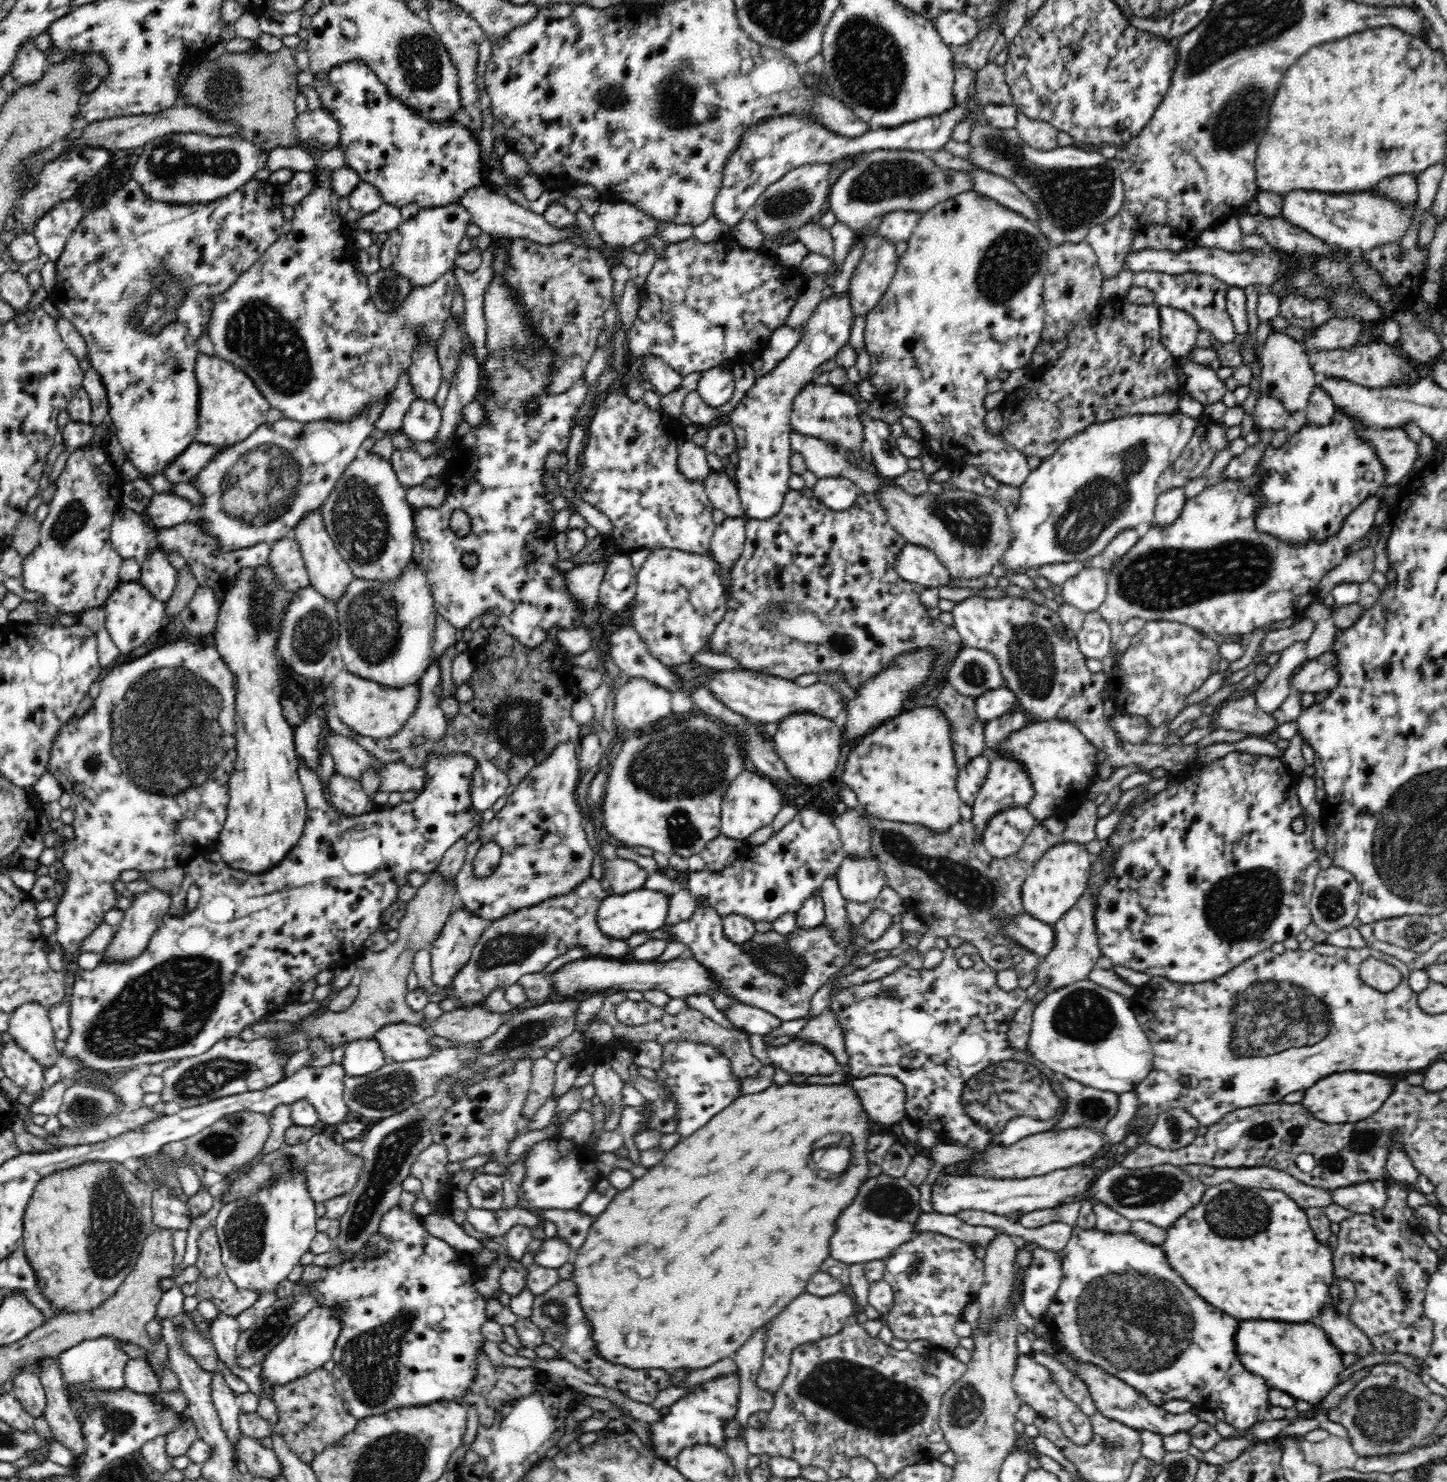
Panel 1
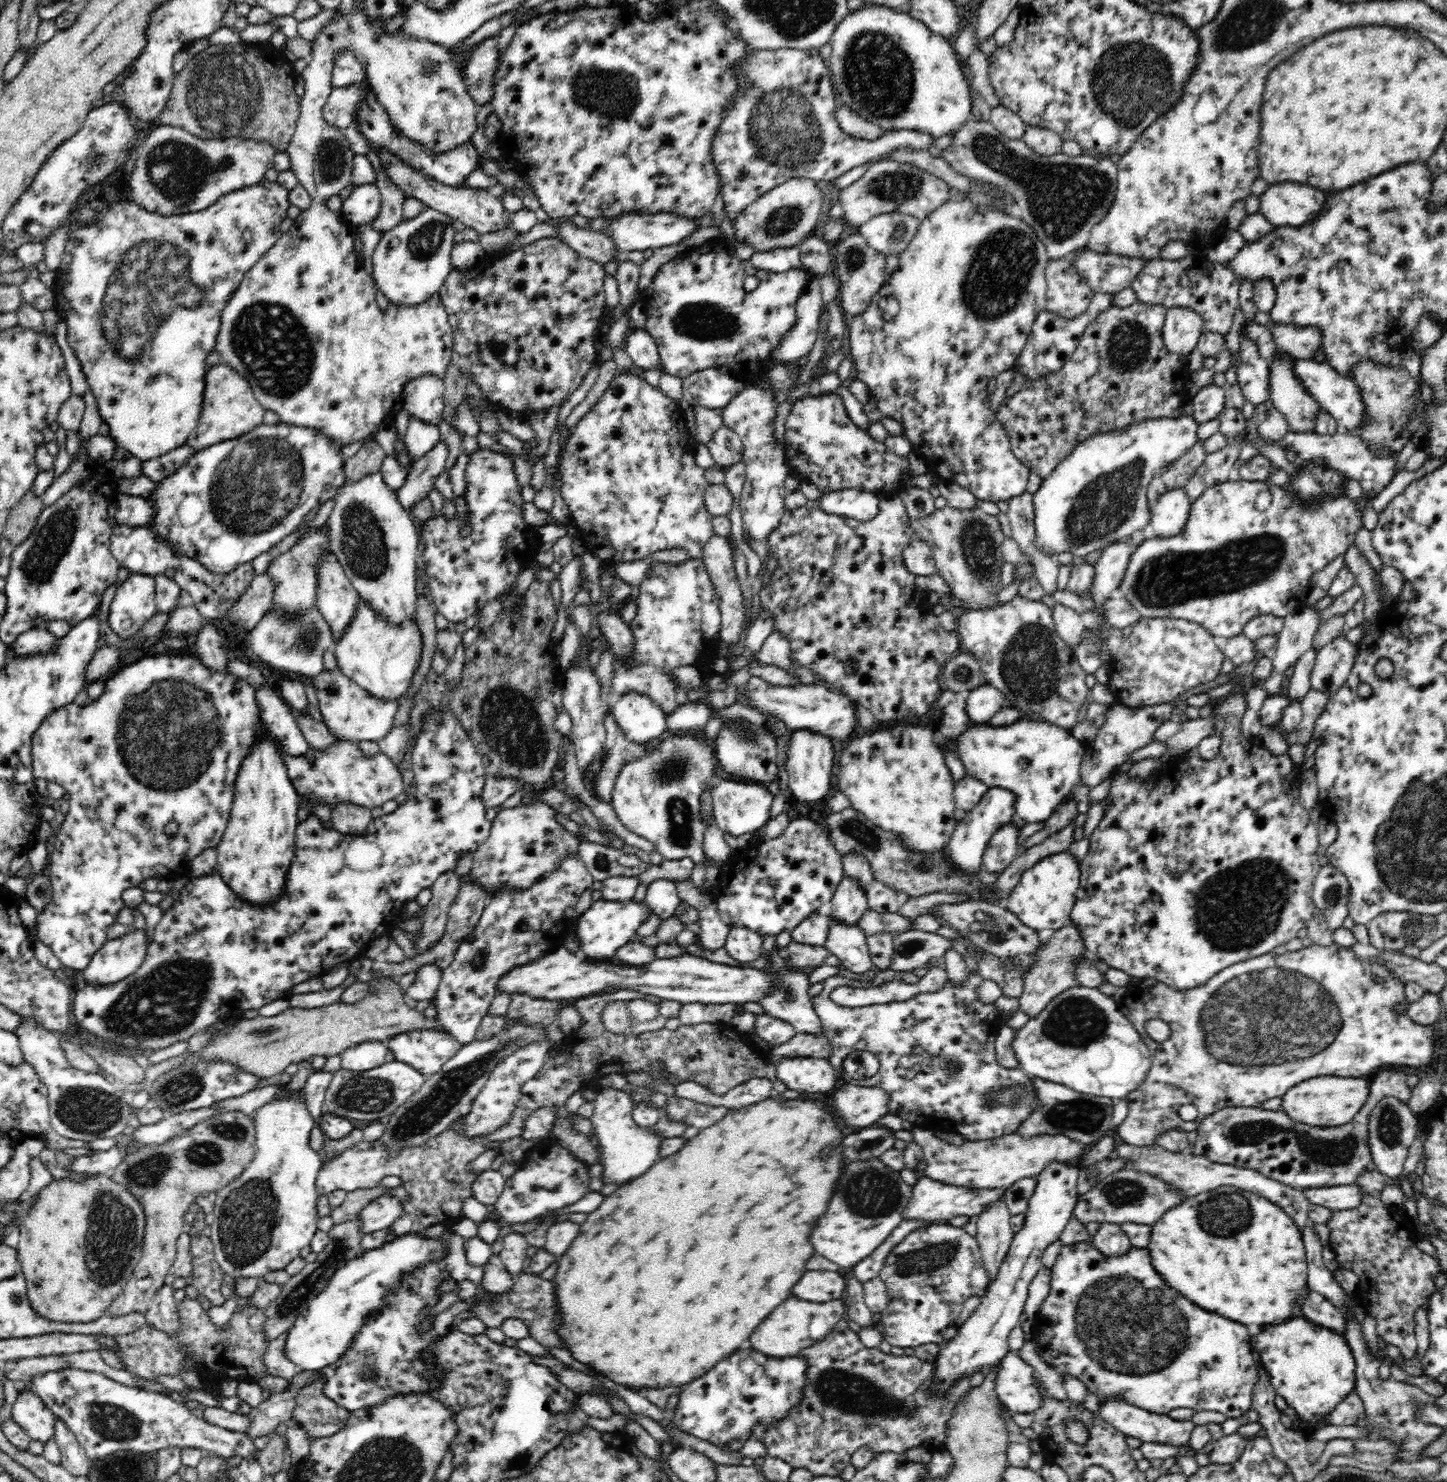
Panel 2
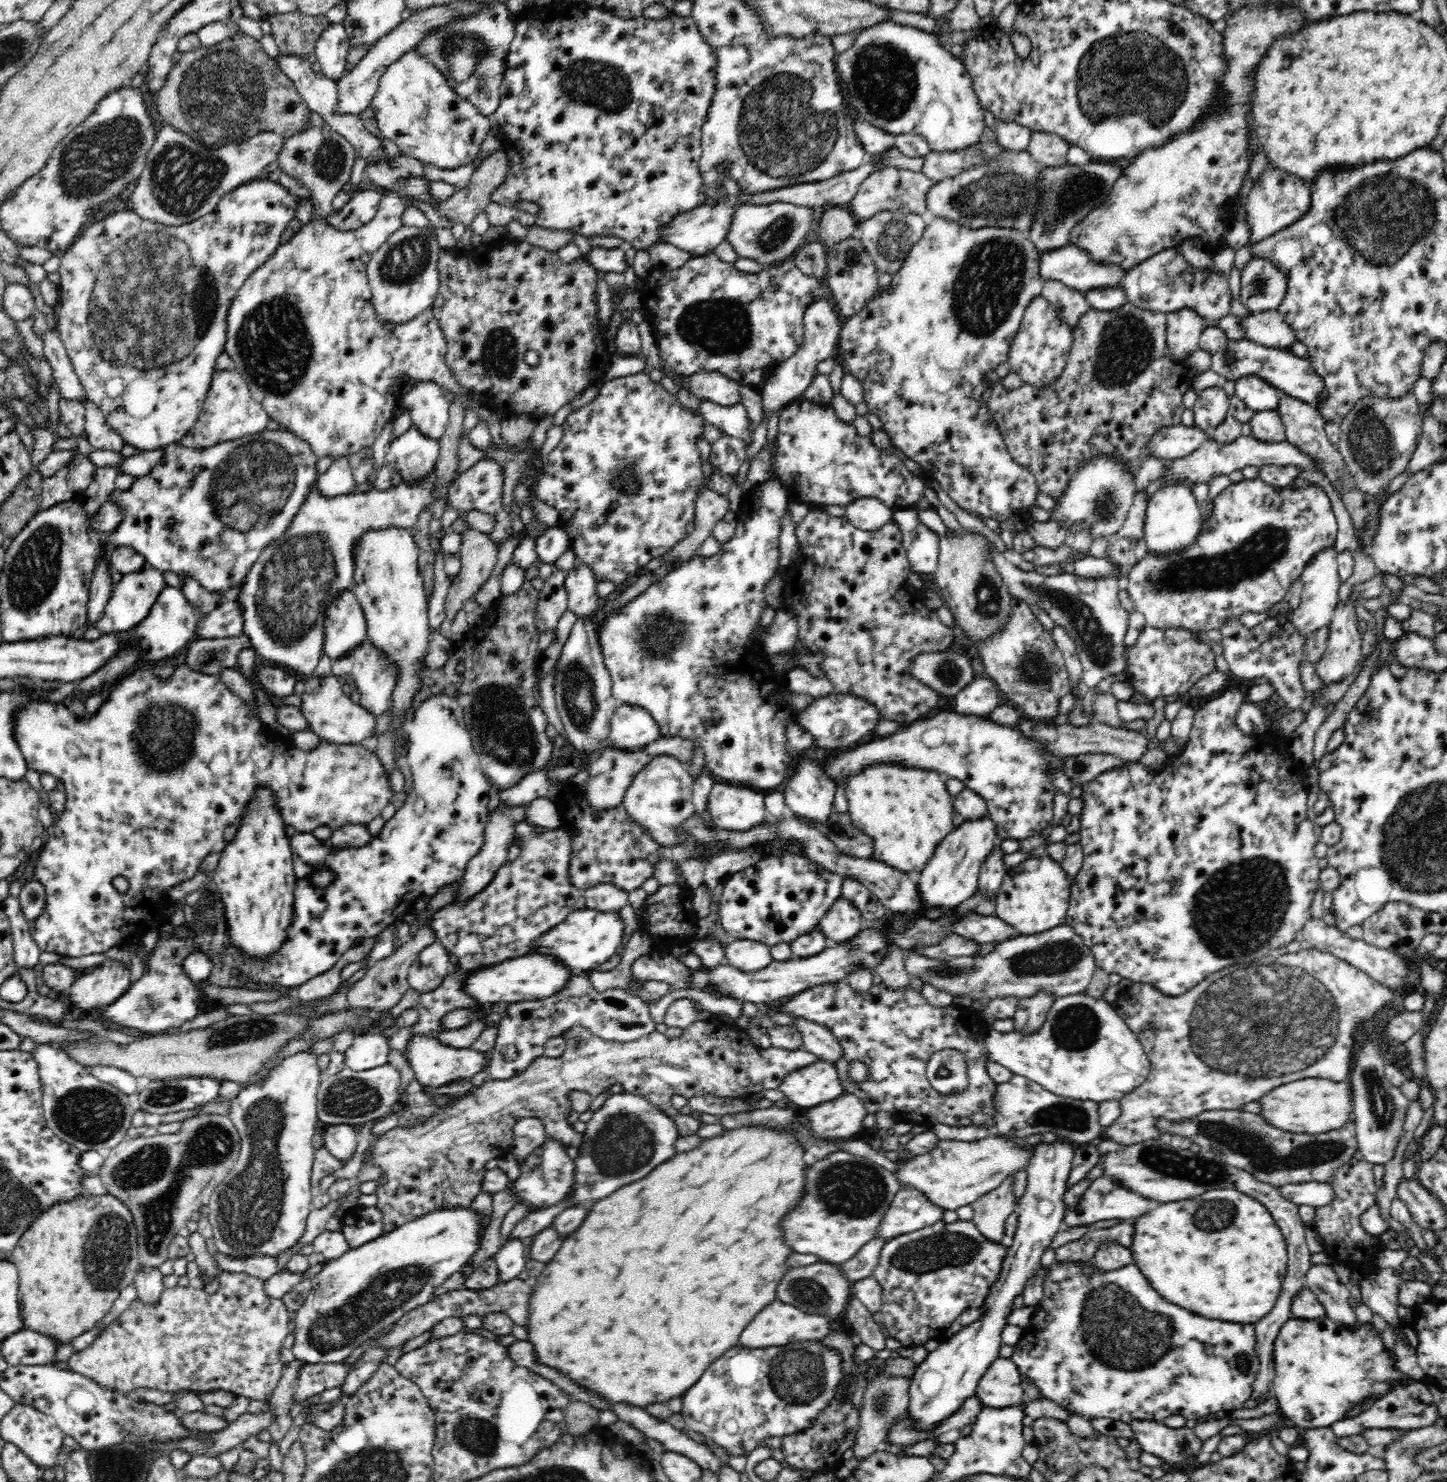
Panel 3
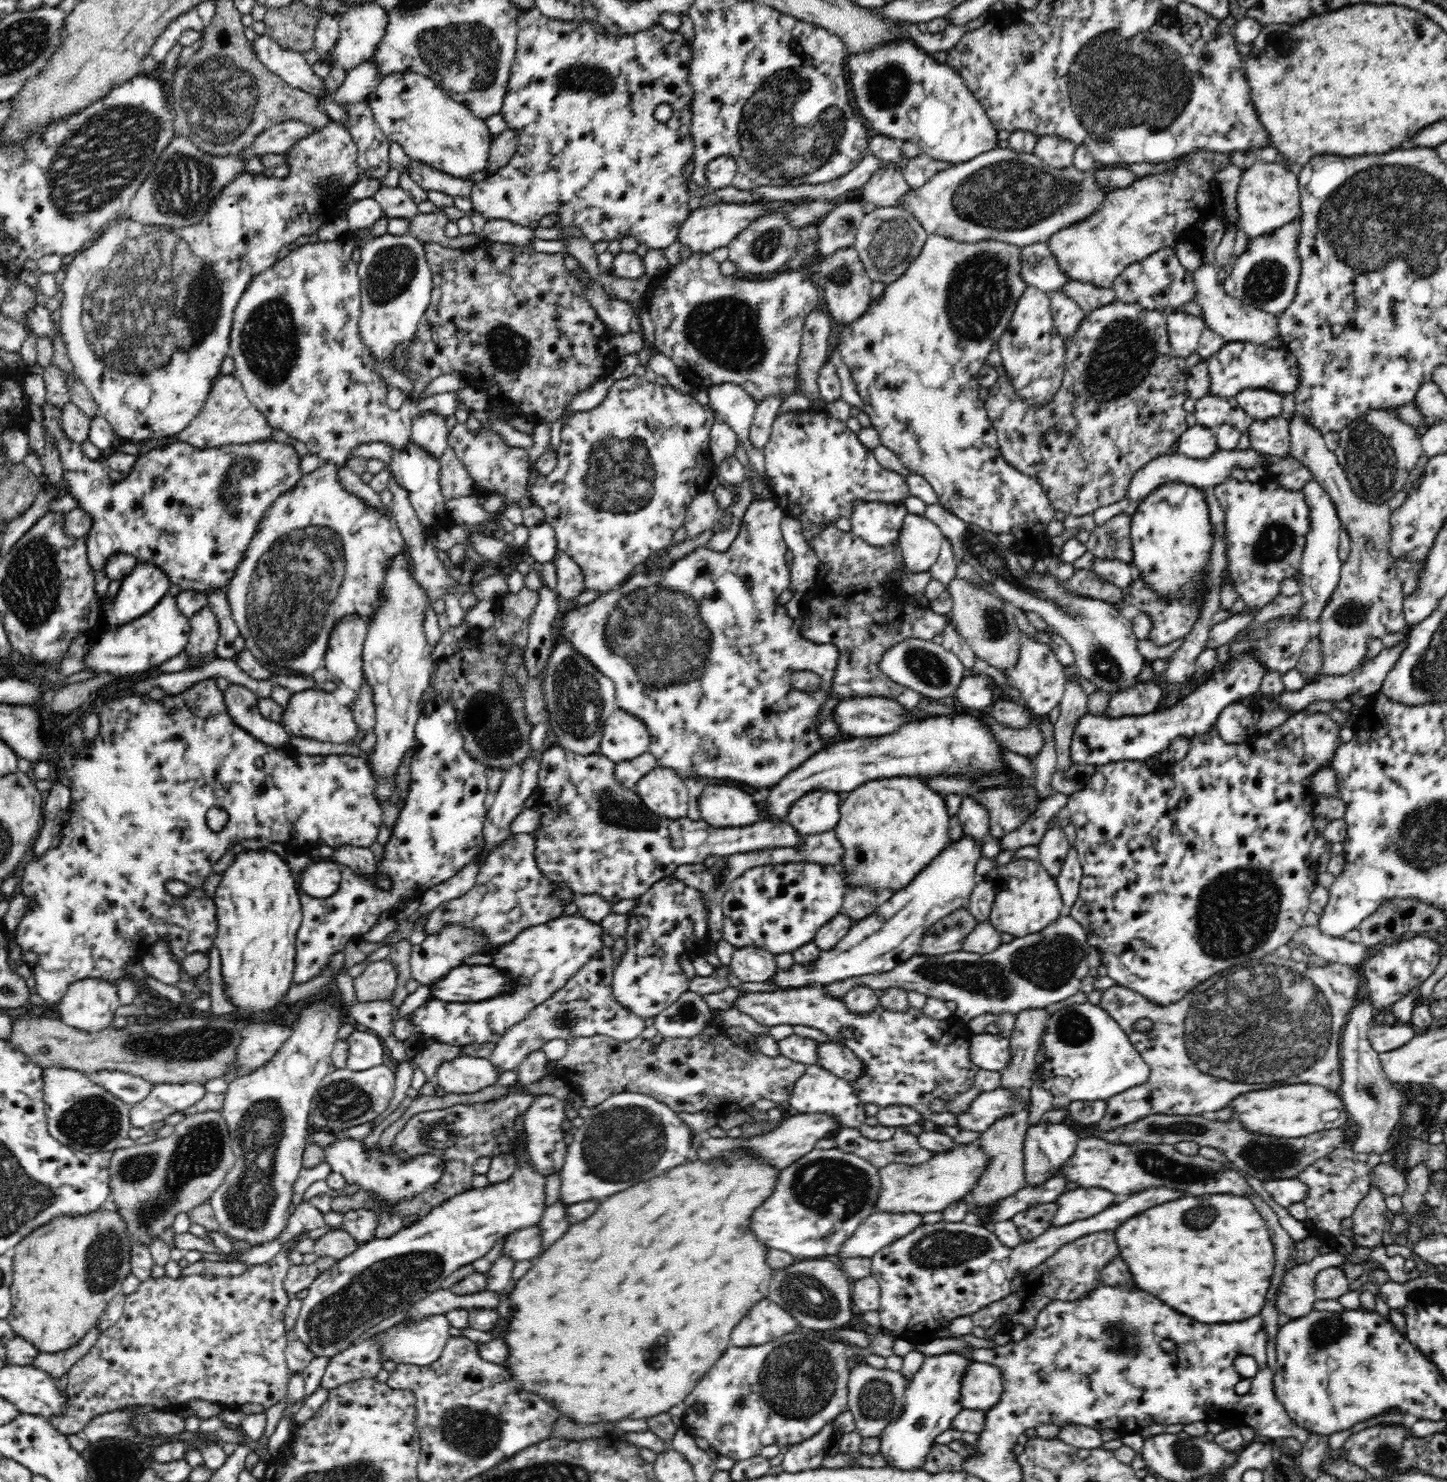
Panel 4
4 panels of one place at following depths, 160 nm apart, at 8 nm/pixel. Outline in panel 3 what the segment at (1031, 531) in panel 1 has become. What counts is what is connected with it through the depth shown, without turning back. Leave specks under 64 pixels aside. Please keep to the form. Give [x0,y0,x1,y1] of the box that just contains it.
[1051,424,1210,538]

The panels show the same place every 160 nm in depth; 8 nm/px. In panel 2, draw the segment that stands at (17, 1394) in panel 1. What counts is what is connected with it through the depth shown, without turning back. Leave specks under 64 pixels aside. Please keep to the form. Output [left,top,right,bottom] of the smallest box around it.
[11,1391,57,1444]

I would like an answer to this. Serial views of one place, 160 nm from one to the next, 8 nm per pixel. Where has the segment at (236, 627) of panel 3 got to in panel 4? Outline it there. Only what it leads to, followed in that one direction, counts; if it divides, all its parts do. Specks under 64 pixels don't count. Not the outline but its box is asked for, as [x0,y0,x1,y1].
[185,606,219,669]

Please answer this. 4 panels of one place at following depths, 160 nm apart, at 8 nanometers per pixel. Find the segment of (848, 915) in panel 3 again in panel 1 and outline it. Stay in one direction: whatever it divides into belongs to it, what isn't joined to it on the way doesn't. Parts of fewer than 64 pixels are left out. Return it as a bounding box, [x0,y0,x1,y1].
[836,855,886,902]

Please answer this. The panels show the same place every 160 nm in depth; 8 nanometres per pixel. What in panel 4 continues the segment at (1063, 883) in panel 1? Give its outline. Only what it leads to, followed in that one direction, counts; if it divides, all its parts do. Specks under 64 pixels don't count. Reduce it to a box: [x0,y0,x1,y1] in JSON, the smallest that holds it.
[988,858,1063,938]

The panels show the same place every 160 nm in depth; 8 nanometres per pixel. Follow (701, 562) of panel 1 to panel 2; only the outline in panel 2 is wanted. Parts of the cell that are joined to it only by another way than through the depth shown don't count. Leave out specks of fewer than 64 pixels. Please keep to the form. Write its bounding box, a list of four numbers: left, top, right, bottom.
[611,559,722,716]

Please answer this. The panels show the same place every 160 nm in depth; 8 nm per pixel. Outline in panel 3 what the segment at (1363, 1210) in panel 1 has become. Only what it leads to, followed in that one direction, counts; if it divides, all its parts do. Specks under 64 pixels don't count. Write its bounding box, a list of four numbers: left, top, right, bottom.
[1278,1181,1334,1208]

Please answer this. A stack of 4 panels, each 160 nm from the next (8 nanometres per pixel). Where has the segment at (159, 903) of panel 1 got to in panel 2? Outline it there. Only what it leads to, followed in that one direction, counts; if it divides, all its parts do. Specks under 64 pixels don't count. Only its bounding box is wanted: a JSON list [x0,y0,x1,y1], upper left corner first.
[83,929,146,987]

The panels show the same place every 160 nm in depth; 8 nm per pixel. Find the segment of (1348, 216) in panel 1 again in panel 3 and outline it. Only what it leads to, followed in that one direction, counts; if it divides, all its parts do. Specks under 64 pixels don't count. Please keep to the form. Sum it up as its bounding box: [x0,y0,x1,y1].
[1235,164,1310,271]

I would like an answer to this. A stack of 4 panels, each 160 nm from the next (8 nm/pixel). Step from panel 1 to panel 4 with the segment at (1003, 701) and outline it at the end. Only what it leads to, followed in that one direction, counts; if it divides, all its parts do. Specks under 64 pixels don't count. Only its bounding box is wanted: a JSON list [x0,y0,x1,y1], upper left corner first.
[955,673,994,710]

